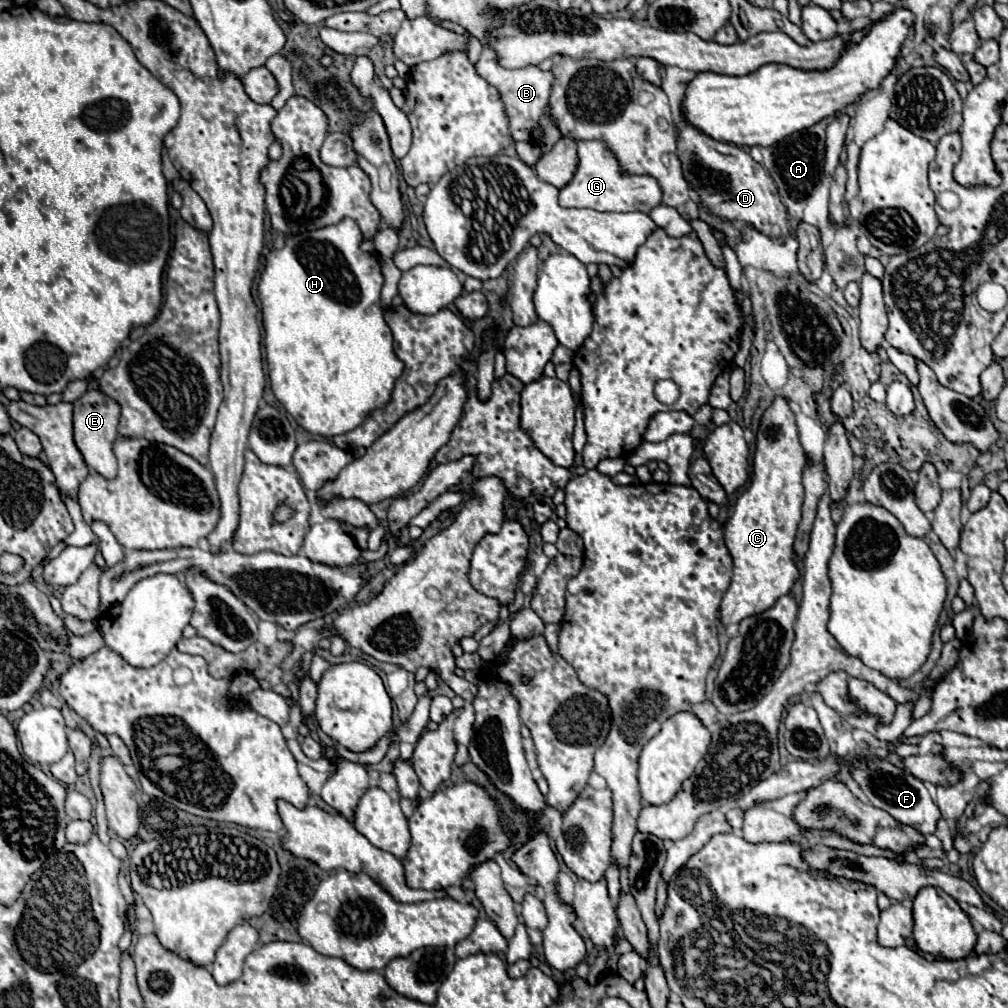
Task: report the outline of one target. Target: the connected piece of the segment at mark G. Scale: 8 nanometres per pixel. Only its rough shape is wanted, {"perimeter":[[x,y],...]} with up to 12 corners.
{"perimeter":[[578,141],[562,207],[650,213],[652,177],[626,177],[602,141]]}

